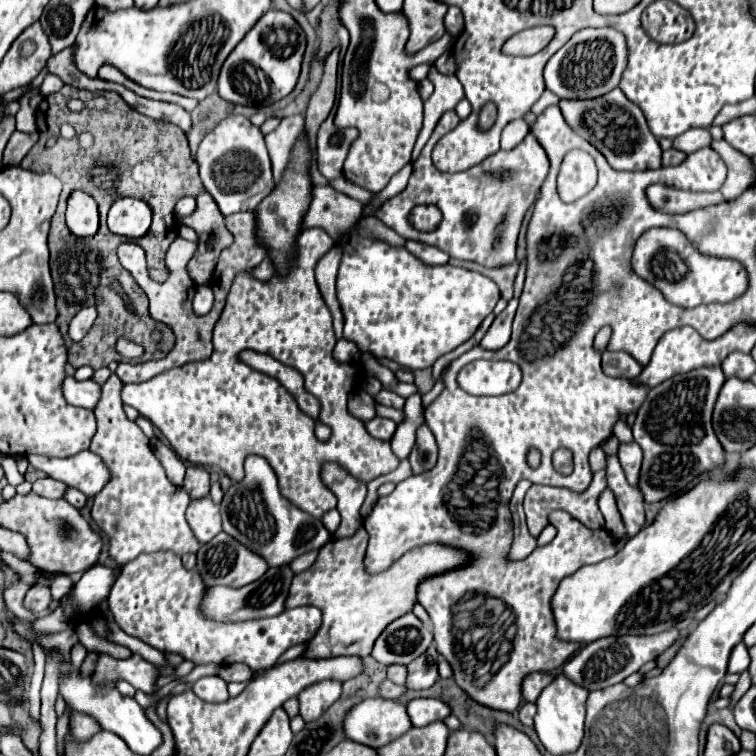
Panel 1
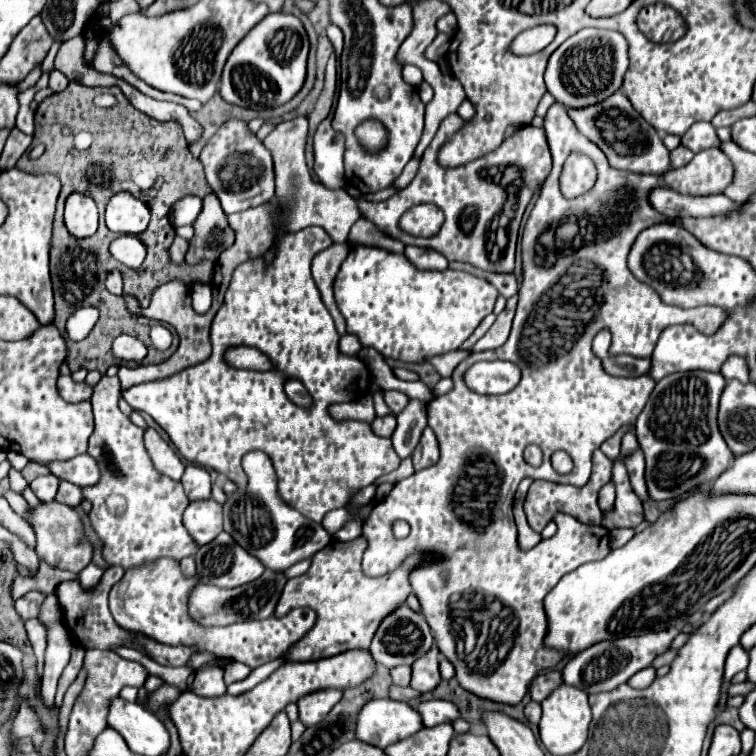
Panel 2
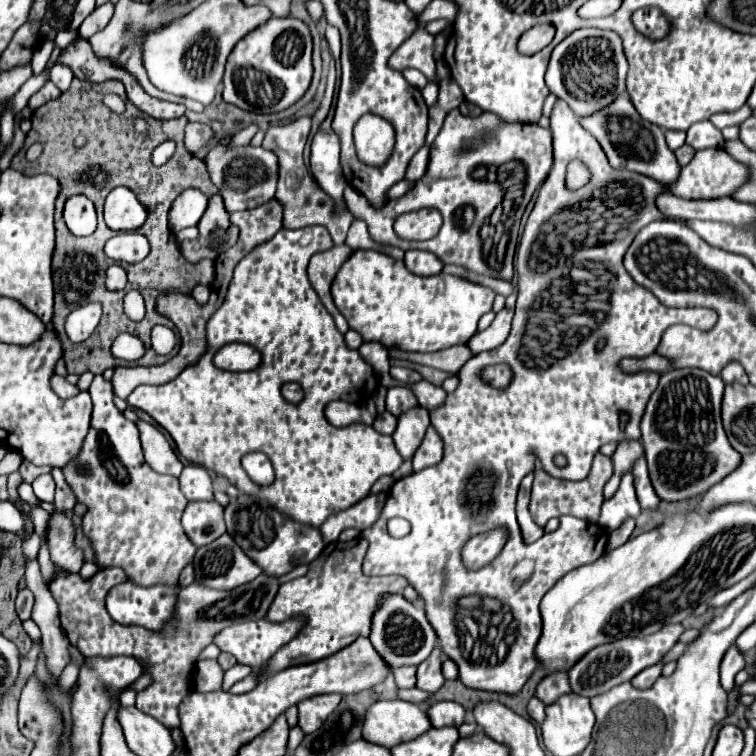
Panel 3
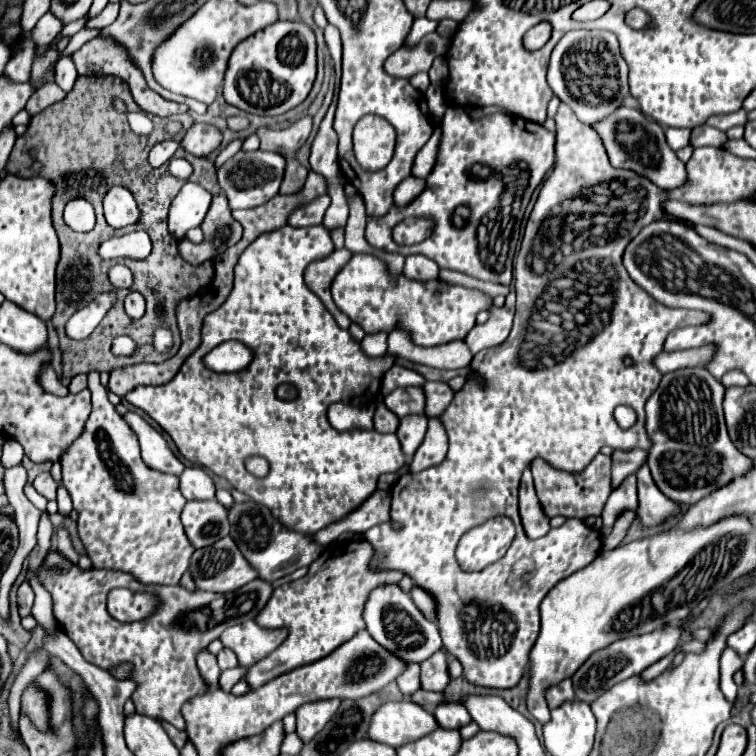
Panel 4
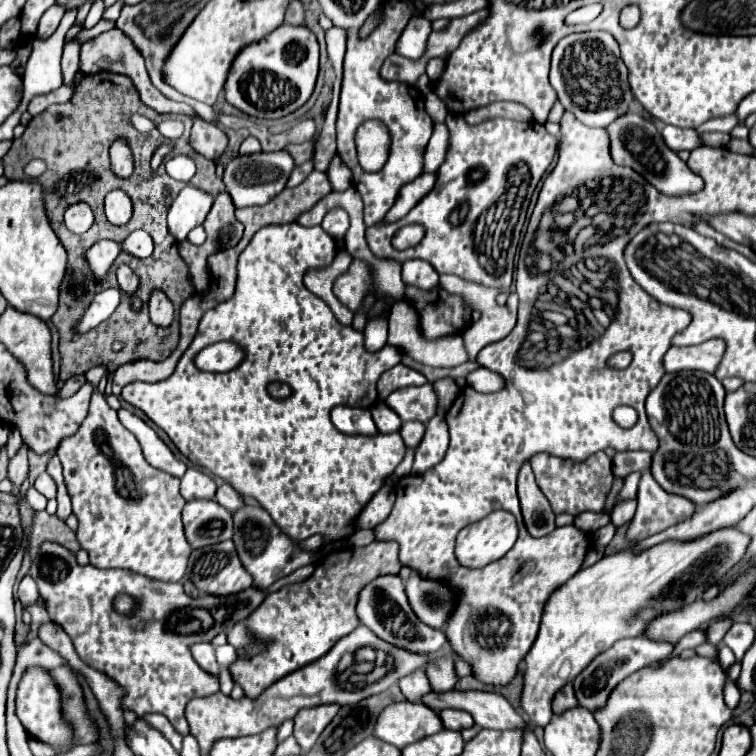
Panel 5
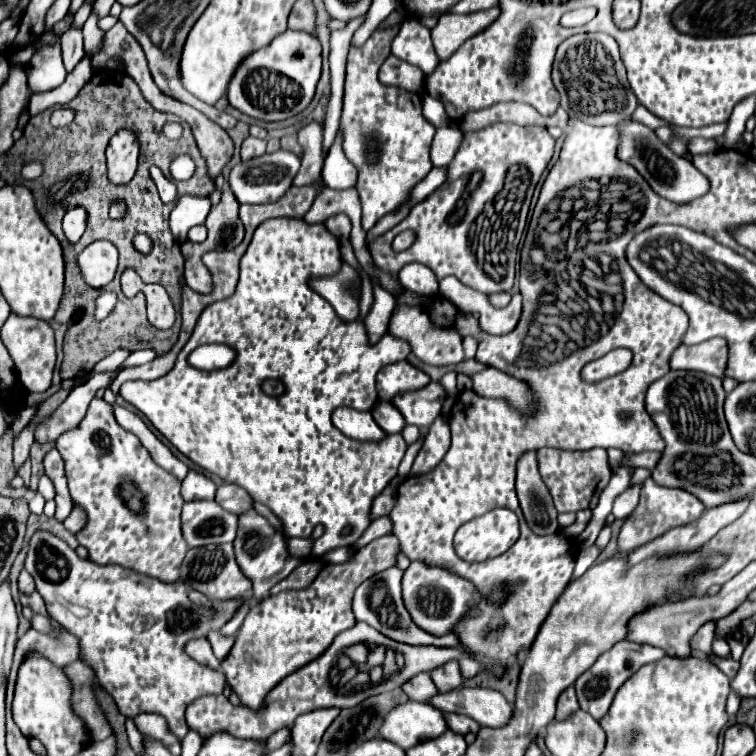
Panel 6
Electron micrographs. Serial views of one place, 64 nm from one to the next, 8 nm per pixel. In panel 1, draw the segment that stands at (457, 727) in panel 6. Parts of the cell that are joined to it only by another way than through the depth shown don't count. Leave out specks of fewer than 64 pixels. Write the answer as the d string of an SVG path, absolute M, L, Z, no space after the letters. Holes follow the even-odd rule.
M418 698L418 700L408 702L406 708L408 708L408 716L414 726L428 726L436 720L446 720L452 714L448 704L444 704L442 700Z

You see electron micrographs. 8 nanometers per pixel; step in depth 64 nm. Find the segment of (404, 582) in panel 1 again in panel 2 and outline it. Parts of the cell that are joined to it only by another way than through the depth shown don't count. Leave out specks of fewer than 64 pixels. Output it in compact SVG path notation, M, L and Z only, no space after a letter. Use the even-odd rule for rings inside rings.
M363 535L350 542L334 540L312 558L306 574L286 582L274 616L286 616L294 608L312 608L316 612L316 624L300 642L292 644L292 648L282 654L284 662L310 662L336 656L352 648L368 648L380 620L412 592L406 568L398 568L396 572L378 578L362 574L361 562L367 545Z

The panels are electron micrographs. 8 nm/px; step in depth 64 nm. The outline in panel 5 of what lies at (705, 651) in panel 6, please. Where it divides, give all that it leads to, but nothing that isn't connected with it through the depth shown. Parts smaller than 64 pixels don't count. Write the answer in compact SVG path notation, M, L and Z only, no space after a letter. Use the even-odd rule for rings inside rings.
M697 630L697 631L691 632L690 634L687 634L686 636L684 636L684 638L682 638L682 640L680 640L680 642L678 642L678 644L675 646L672 654L668 658L660 661L659 663L662 664L662 662L666 662L666 660L673 658L673 657L680 657L683 659L690 658L690 657L696 655L695 648L705 642L707 642L707 637L706 637L705 631Z

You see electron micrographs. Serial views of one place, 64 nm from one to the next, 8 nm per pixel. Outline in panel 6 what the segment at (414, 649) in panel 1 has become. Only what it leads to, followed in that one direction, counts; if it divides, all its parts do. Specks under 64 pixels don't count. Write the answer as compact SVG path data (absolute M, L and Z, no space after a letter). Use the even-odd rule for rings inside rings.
M392 566L368 580L364 580L356 594L354 594L354 602L352 602L352 610L356 620L370 624L372 628L376 628L378 632L386 634L392 640L400 640L406 644L434 644L434 646L462 646L456 634L446 634L442 638L436 636L428 636L424 630L416 628L414 622L410 622L410 614L404 608L402 602L402 590L400 590L400 580L402 580L402 570L398 566Z

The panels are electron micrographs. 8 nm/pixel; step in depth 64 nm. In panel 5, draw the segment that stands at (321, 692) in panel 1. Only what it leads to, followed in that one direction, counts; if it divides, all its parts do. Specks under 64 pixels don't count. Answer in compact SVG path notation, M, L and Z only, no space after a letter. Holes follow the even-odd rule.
M328 704L328 706L316 706L316 708L306 708L300 710L294 718L294 738L298 742L298 746L302 748L302 754L308 752L308 748L312 748L312 744L316 744L320 732L332 722L332 718L336 716L340 708L336 704Z

